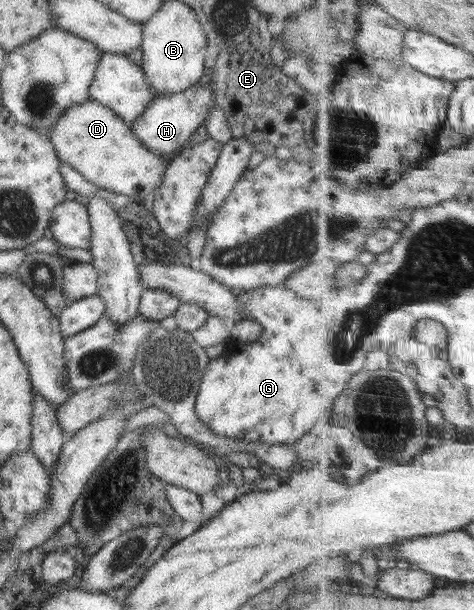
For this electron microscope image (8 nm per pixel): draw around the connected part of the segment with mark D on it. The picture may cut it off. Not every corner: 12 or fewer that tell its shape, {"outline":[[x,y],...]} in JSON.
{"outline":[[92,99],[46,134],[61,162],[135,198],[163,181],[130,123]]}

